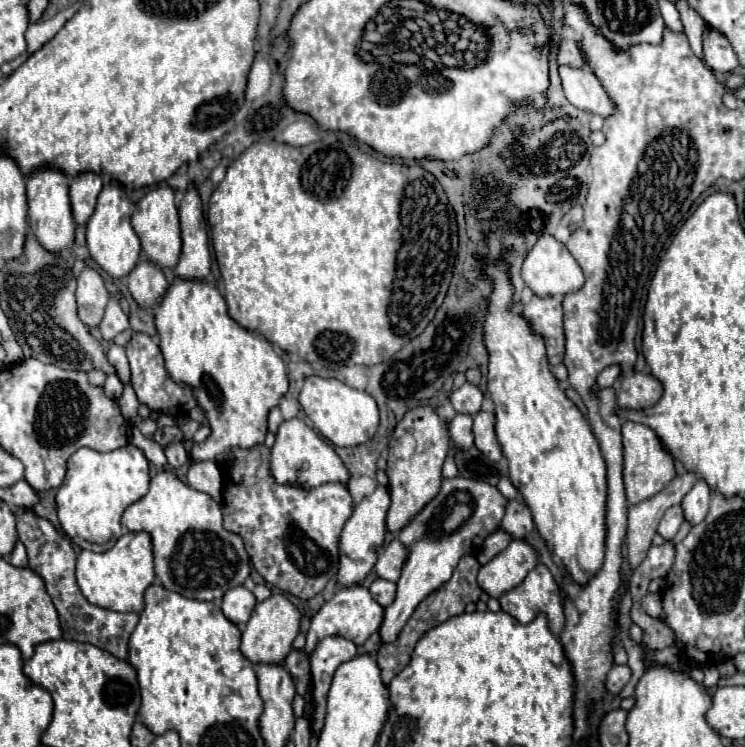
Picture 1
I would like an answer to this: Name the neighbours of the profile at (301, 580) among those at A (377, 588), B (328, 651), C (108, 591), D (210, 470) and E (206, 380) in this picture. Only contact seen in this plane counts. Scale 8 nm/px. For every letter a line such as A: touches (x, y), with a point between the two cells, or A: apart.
A: apart
B: apart
C: apart
D: touches (222, 483)
E: touches (239, 447)

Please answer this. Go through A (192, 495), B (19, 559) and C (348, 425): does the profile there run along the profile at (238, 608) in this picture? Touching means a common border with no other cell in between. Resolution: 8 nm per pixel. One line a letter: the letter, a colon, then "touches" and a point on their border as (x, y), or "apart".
A: touches (230, 588)
B: apart
C: apart

